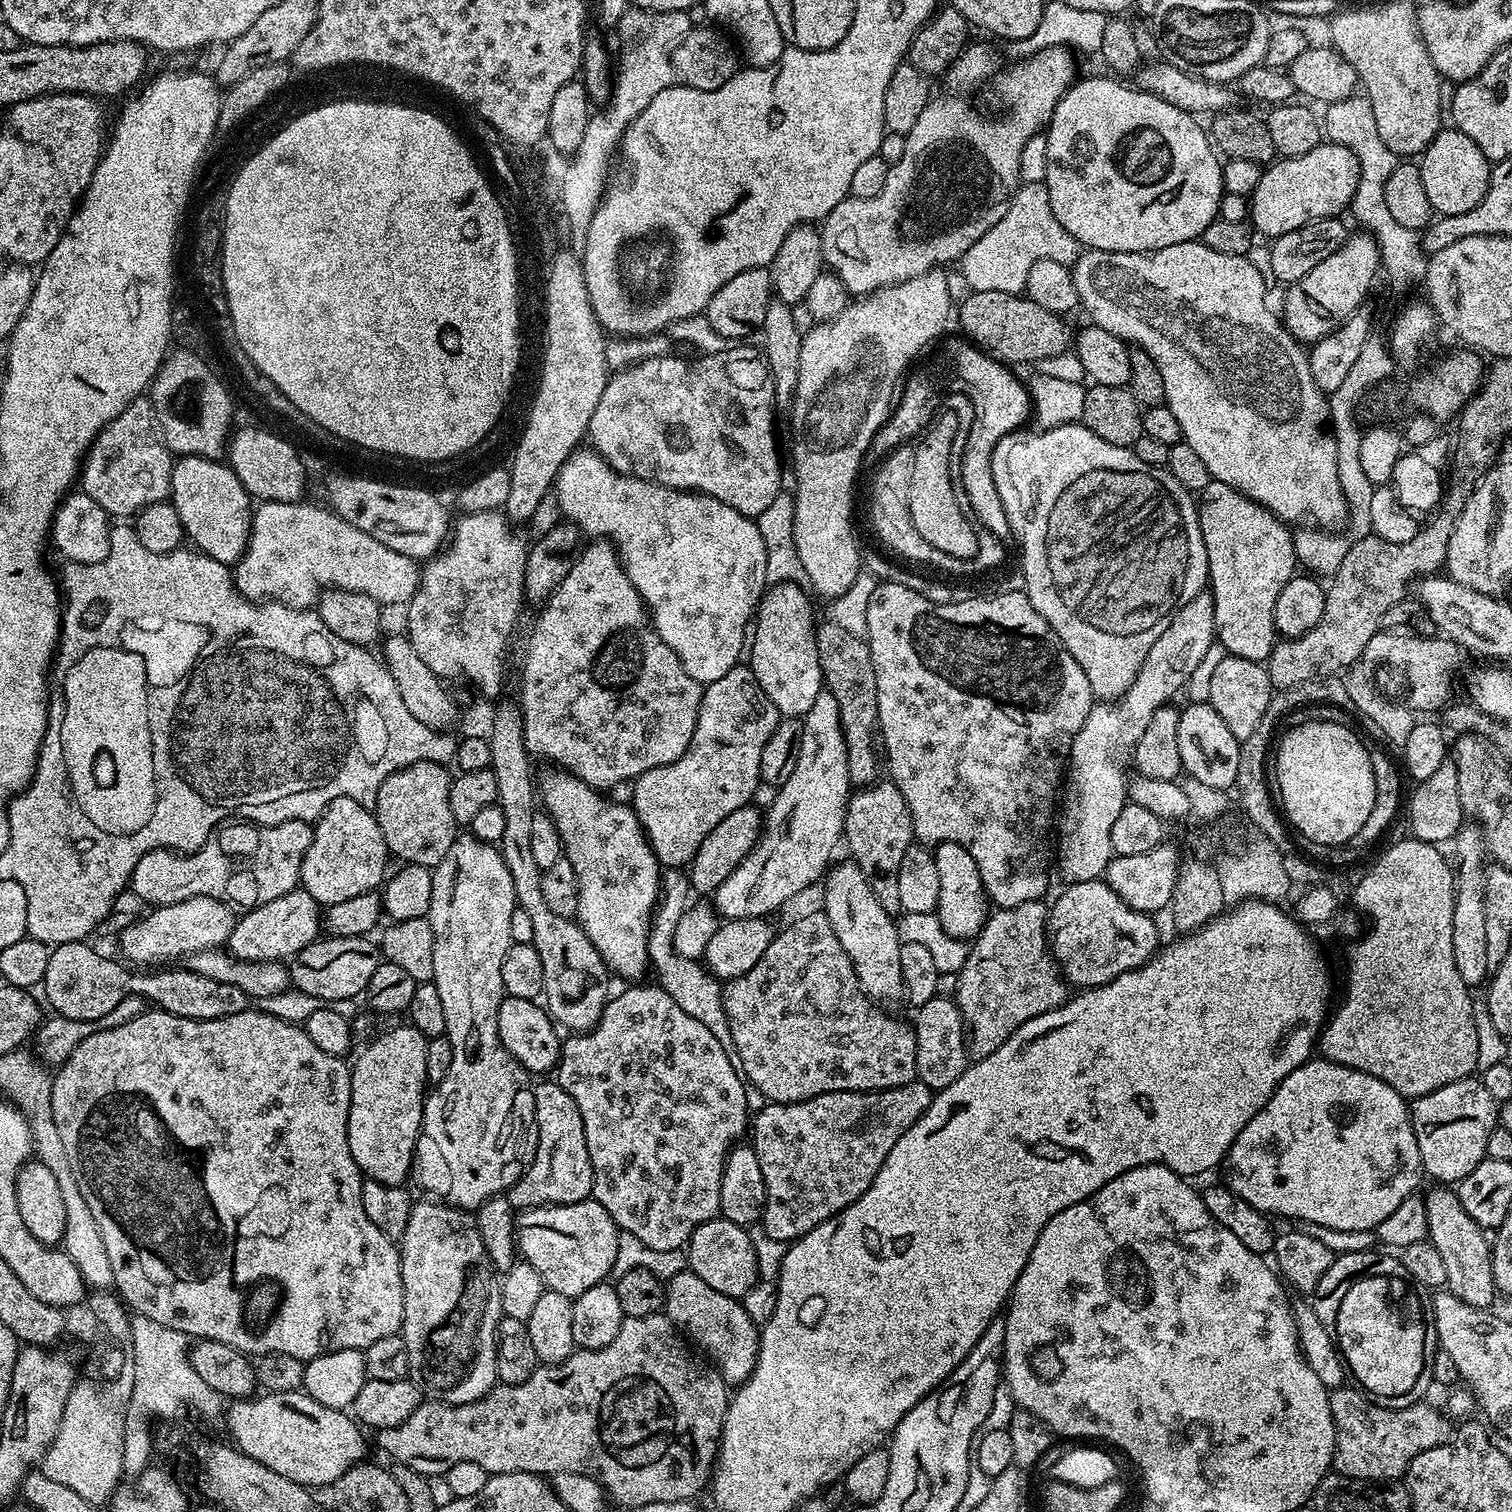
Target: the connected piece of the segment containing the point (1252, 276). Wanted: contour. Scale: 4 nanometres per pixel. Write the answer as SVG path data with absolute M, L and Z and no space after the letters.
M1187 240L1174 246L1166 246L1160 252L1154 253L1111 252L1090 248L1079 253L1071 269L1080 304L1092 319L1089 321L1097 328L1110 330L1110 334L1114 334L1119 340L1146 350L1146 354L1150 354L1150 358L1158 362L1166 406L1172 411L1174 418L1178 418L1178 426L1182 426L1183 443L1199 454L1206 470L1210 470L1212 479L1238 490L1242 495L1250 497L1254 503L1269 508L1282 521L1293 522L1292 520L1304 520L1307 516L1312 516L1313 525L1332 530L1336 528L1335 524L1343 525L1347 521L1350 500L1342 487L1338 450L1329 423L1329 397L1318 386L1318 382L1314 382L1314 374L1310 374L1308 352L1300 341L1288 333L1281 317L1272 313L1272 308L1268 305L1268 288L1264 285L1264 276L1250 261L1248 256L1218 254L1218 250L1210 250L1210 246L1200 240Z

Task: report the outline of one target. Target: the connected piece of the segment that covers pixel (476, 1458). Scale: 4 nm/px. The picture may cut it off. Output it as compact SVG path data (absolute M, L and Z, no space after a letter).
M655 1312L642 1318L625 1316L614 1342L610 1346L602 1346L598 1350L581 1348L570 1354L560 1364L546 1364L537 1366L534 1374L526 1378L521 1384L497 1383L495 1388L473 1404L443 1404L441 1400L425 1399L421 1402L406 1422L393 1428L382 1428L375 1433L376 1444L389 1456L389 1461L410 1466L410 1470L418 1470L418 1474L429 1478L443 1477L458 1462L475 1462L482 1466L489 1474L514 1474L515 1472L529 1472L535 1476L550 1478L559 1472L570 1474L586 1474L593 1476L604 1487L607 1499L628 1510L635 1510L638 1506L650 1506L650 1502L682 1502L695 1501L700 1491L707 1489L710 1484L712 1469L720 1454L720 1435L724 1429L724 1419L730 1399L730 1387L720 1377L720 1373L707 1359L695 1356L687 1348L685 1337L681 1335L671 1320L660 1312Z

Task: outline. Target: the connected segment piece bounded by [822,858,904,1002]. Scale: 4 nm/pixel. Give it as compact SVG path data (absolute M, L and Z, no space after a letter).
M845 858L841 864L836 862L829 867L822 883L825 892L823 913L854 966L861 990L877 1002L901 999L904 983L902 966L898 966L901 942L897 921L882 910L882 902L878 902L864 871L855 860Z

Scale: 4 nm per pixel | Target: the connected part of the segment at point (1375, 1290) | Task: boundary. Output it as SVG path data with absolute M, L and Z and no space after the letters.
M1376 1251L1337 1255L1330 1270L1322 1274L1322 1282L1318 1282L1311 1306L1318 1314L1318 1322L1322 1322L1334 1338L1347 1379L1354 1387L1378 1406L1401 1408L1421 1403L1427 1397L1424 1395L1428 1388L1433 1387L1432 1367L1438 1350L1433 1293L1421 1286L1395 1255Z

